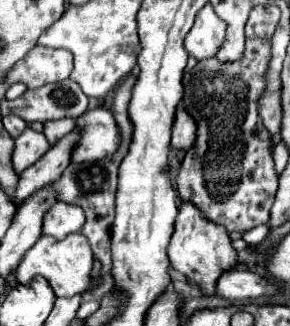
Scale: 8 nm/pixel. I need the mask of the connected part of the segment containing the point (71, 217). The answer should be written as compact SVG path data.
M57 202L43 220L43 234L53 236L55 240L63 240L73 232L81 232L85 224L85 212L79 206Z

